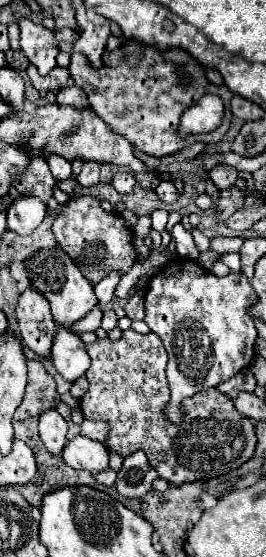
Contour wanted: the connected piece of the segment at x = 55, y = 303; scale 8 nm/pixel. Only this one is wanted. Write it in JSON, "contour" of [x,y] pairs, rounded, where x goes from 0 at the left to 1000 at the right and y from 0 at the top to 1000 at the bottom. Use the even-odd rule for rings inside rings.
{"contour":[[[222,442],[132,449],[117,456],[117,463],[102,467],[102,499],[109,499],[109,510],[177,535],[207,578],[244,589],[259,589],[267,582],[305,575],[365,546],[350,513],[327,506],[327,499],[297,488],[297,481],[274,474],[274,467]]]}

